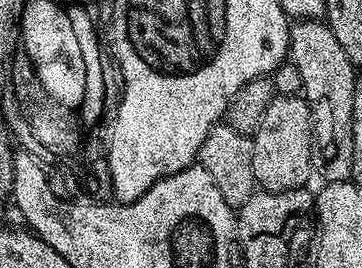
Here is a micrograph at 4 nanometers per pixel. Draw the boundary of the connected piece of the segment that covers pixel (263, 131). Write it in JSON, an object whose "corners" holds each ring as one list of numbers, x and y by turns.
{"corners":[[278,94,267,105,267,113,263,113,263,121,259,121,256,131,251,136,253,140,253,164,255,165,255,181,262,191,286,191,299,189,308,184,309,178,314,178,313,170,313,118,309,102,300,94]]}

